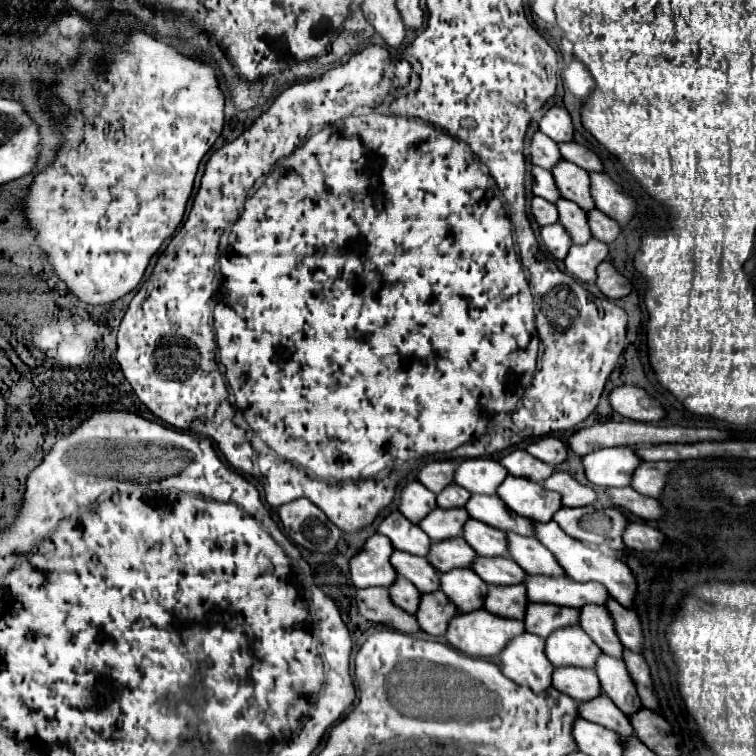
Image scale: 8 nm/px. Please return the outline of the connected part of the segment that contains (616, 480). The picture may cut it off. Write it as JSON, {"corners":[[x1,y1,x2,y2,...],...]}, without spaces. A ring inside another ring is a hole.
{"corners":[[602,448,582,458,586,478,596,486,628,486,630,472,640,464,638,456,632,456,632,448]]}

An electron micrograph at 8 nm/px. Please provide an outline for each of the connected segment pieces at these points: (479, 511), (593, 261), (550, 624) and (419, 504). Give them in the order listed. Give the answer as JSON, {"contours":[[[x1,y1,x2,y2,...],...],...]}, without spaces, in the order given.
{"contours":[[[472,494,464,508,470,514,470,518,480,520,488,526,494,526,504,532,520,532,520,536,532,536,532,520,516,516,516,512,512,512,498,496]],[[590,238,586,244,572,244,568,256,564,258,566,272,580,282,596,280,596,266,606,258,608,244]],[[526,604,524,612,524,628,526,632,538,634,538,636,548,636,548,632,556,630,558,626,568,626,576,624,576,608,568,606,556,606,556,604]],[[408,480,406,486,400,492,398,500,398,510,410,520,410,522,420,522,428,510,436,508,436,494,424,488,418,480]]]}

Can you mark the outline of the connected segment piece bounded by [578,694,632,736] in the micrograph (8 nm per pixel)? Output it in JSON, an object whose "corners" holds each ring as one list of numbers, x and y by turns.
{"corners":[[598,694,596,698,590,698,586,702,580,702,578,716,588,722,596,722,620,736,632,734,632,728,628,728,628,716,624,712,620,712,612,704,612,700,608,700,608,696,604,696,604,694]]}

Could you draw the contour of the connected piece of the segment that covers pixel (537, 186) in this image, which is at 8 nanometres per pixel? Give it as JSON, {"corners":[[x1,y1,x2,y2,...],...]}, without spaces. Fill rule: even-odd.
{"corners":[[534,166,532,168,532,176,534,176,534,184,532,184,532,192,536,196,542,196,544,200,548,202,556,202,560,198,558,194,558,188,554,184,554,178,548,170,540,168,540,166]]}

